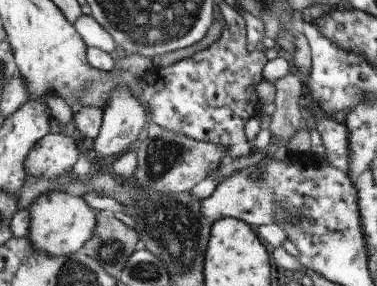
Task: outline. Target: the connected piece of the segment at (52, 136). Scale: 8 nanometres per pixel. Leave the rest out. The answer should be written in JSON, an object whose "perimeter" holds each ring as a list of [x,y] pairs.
{"perimeter":[[[49,133],[33,146],[25,166],[29,175],[56,179],[71,172],[79,155],[81,151],[75,137],[63,133]]]}

